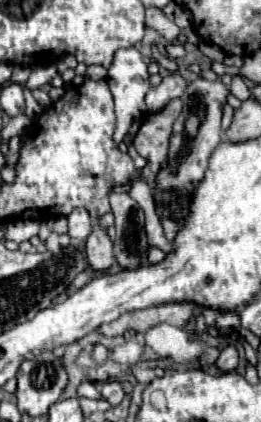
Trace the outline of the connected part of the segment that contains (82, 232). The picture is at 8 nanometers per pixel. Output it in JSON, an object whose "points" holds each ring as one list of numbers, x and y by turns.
{"points":[[74,209,68,215,68,235,72,239,84,241,90,235,90,231,92,231,92,219,86,213,86,209]]}

